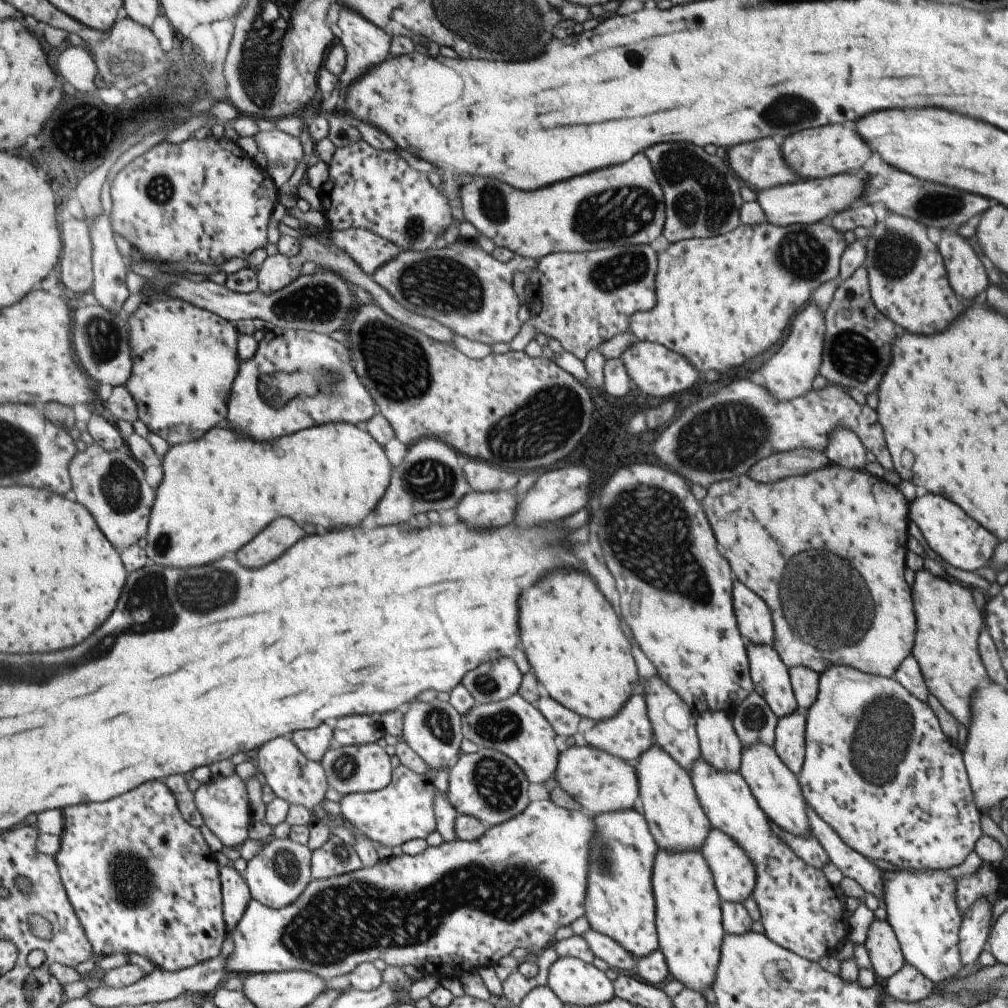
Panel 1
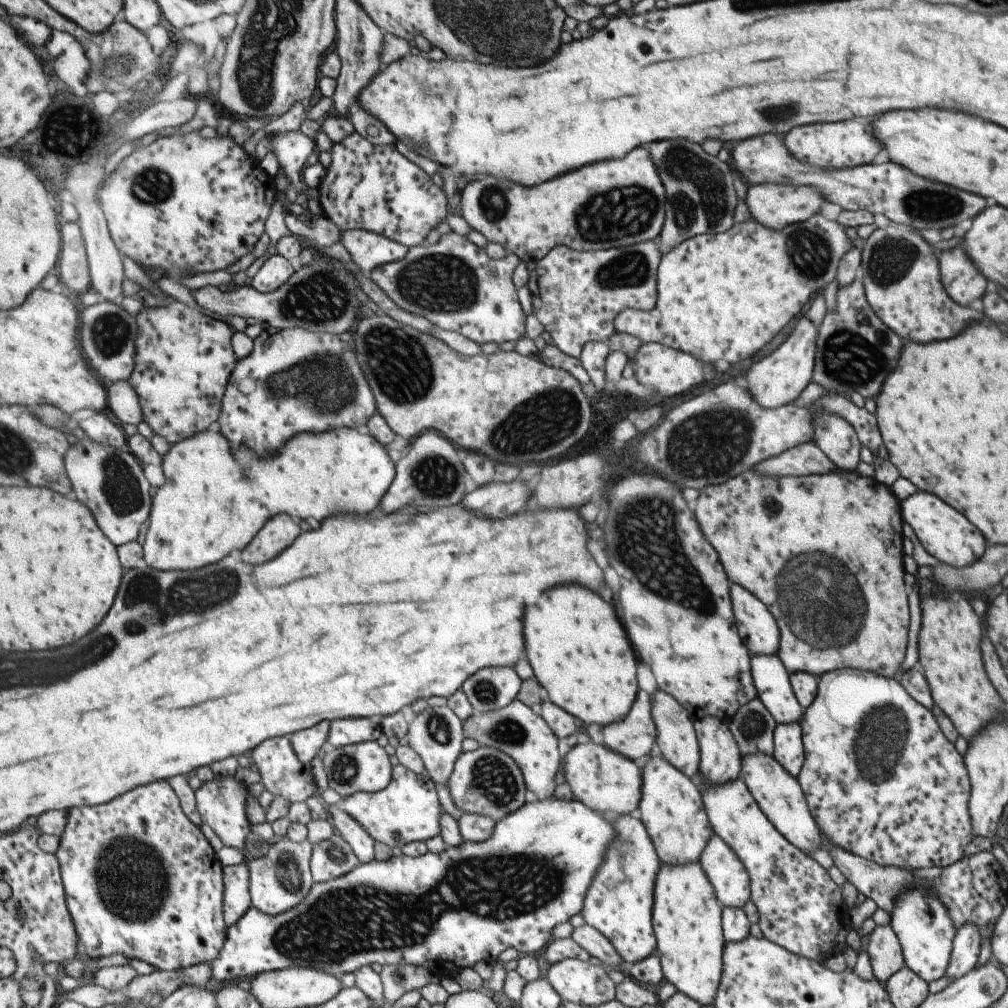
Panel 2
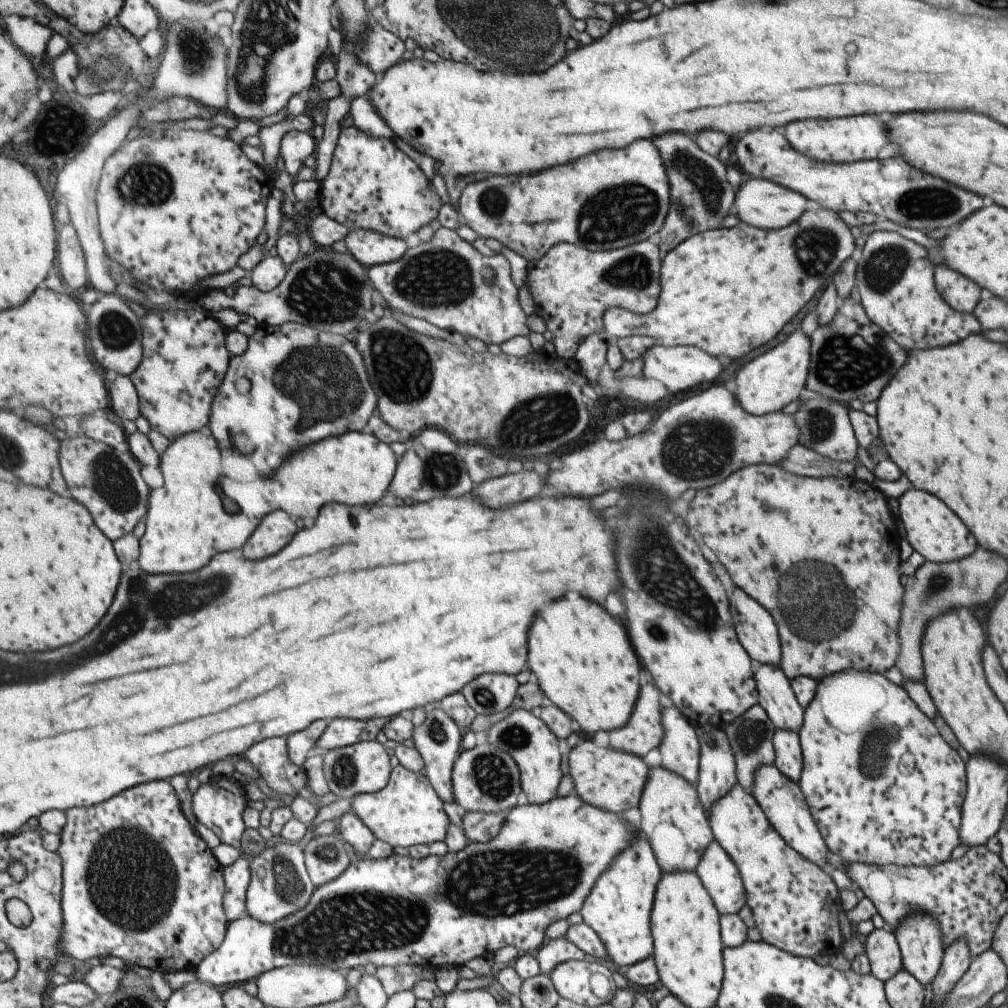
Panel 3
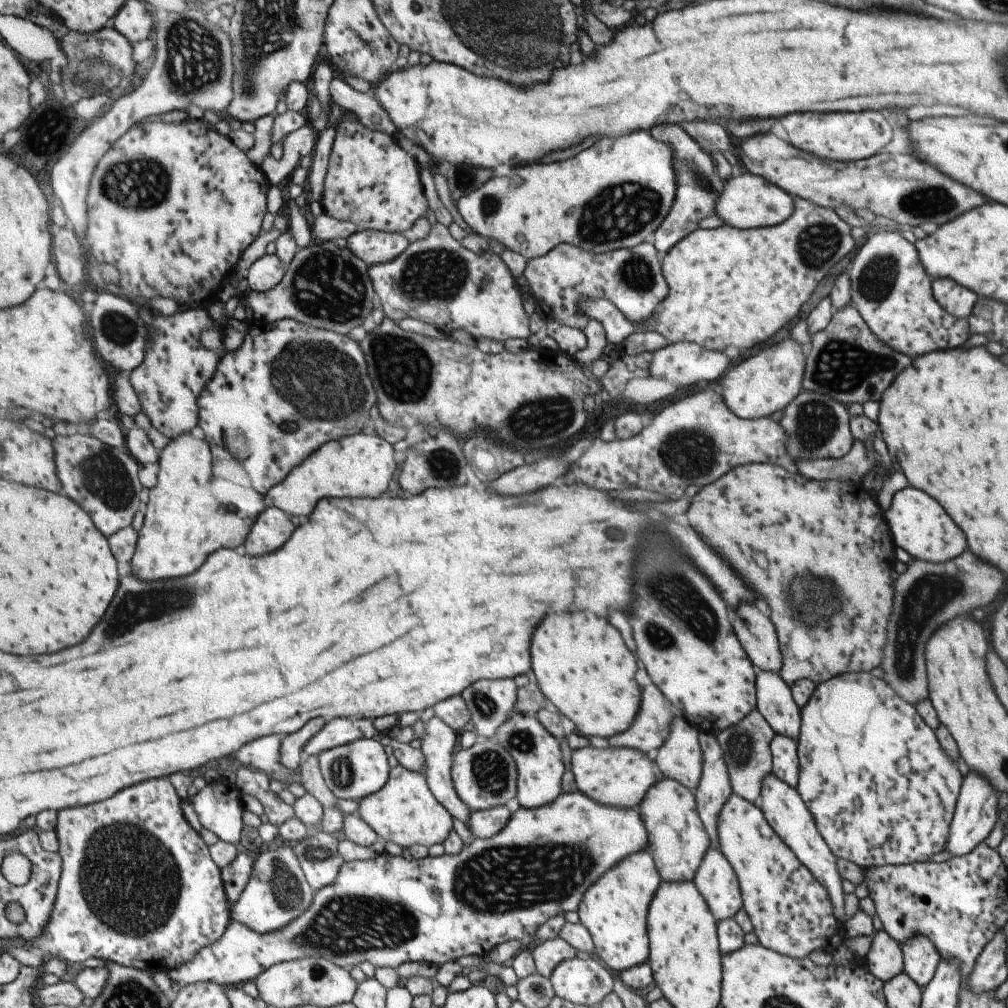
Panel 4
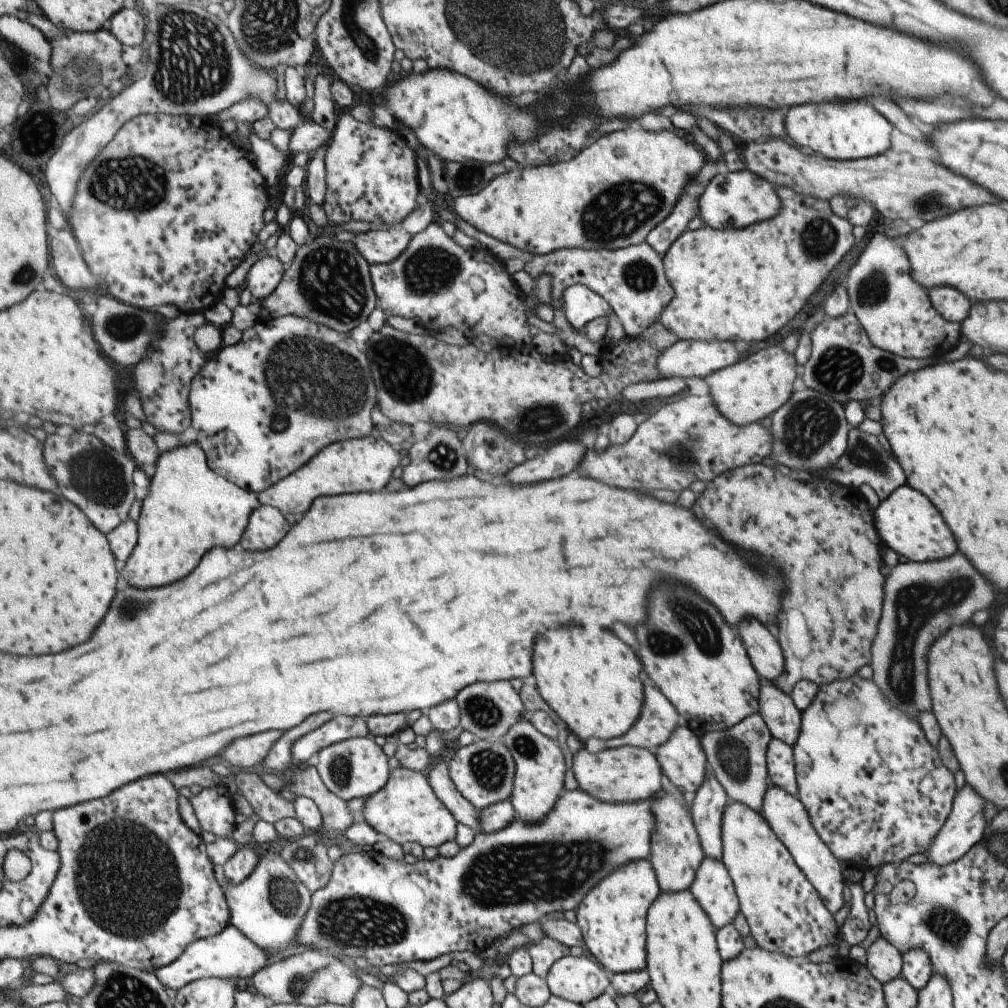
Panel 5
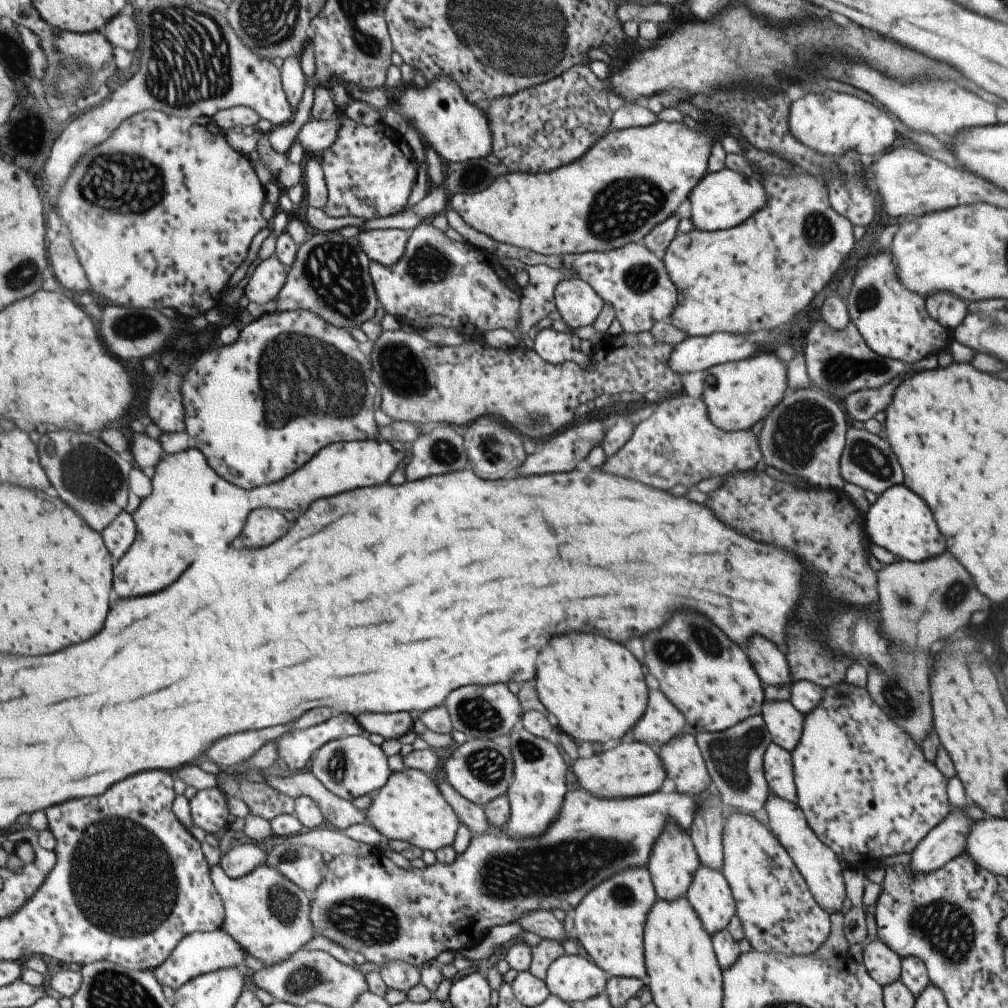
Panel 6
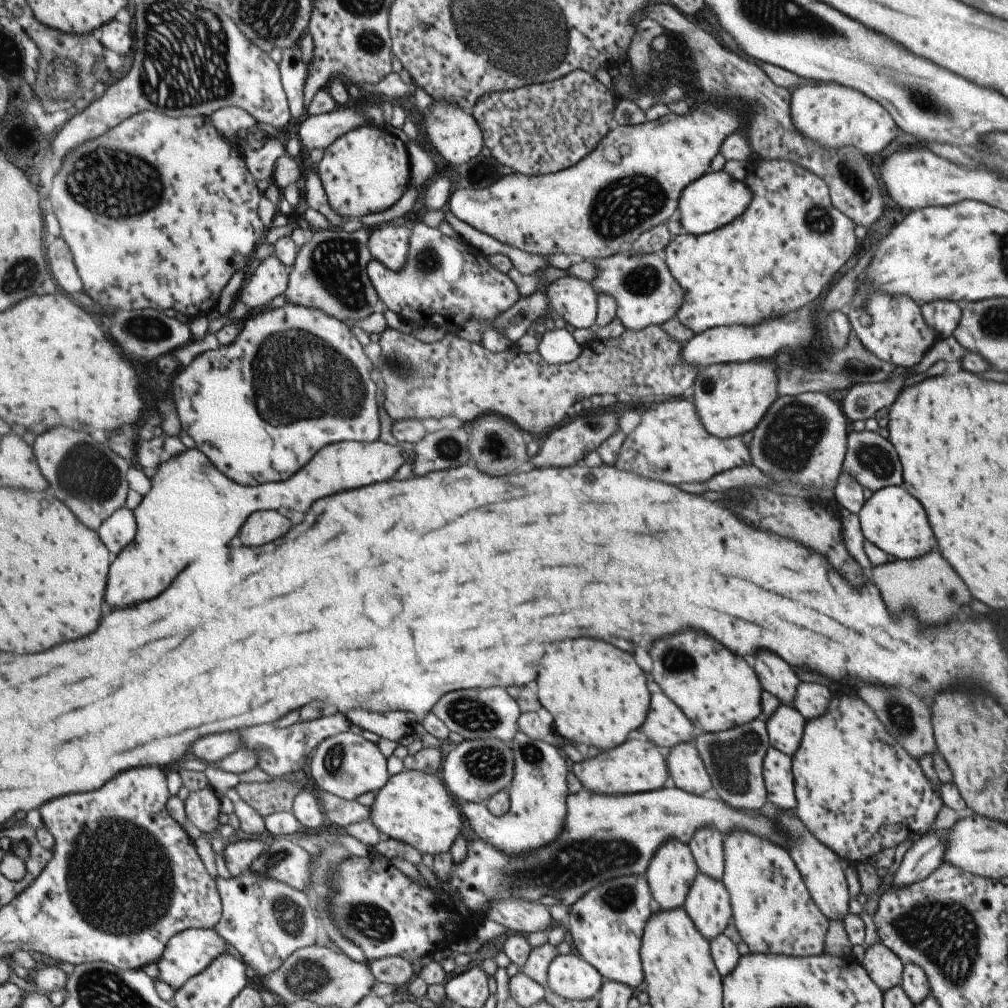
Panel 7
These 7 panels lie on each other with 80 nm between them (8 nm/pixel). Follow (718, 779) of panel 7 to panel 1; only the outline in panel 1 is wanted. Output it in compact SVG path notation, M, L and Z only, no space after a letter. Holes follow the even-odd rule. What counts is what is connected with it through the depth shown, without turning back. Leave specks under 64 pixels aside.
M755 691L747 694L730 715L741 746L756 742L772 746L777 718Z

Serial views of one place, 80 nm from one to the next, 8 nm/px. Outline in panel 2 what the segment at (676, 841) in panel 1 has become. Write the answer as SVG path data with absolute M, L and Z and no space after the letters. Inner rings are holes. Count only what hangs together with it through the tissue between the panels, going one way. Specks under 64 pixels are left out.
M663 757L649 758L642 771L639 818L653 840L658 858L672 865L697 861L713 832L694 780L689 780L686 774Z

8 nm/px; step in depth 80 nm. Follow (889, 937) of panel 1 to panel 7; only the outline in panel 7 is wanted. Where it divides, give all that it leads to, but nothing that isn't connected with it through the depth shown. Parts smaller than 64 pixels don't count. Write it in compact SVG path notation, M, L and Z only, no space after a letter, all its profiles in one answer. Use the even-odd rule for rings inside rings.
M878 940L871 946L865 947L861 966L881 992L900 985L902 963L893 952L887 950Z

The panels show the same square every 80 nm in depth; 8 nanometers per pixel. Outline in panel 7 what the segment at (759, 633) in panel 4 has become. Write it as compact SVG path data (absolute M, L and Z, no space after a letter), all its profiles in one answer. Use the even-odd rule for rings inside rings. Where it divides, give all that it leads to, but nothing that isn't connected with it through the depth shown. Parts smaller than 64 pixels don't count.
M757 650L753 656L753 670L759 678L762 690L777 698L779 704L793 708L797 678L787 662L783 662L777 654L771 654L769 650Z

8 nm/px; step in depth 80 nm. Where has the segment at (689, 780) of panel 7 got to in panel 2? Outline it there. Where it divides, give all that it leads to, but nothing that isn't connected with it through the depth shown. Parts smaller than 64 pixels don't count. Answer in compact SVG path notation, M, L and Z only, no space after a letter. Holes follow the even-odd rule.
M656 688L653 692L653 705L651 707L654 725L658 729L658 745L659 752L667 762L677 767L683 774L694 778L694 774L698 772L698 742L695 731L690 720L689 714L685 707L681 706L670 694Z

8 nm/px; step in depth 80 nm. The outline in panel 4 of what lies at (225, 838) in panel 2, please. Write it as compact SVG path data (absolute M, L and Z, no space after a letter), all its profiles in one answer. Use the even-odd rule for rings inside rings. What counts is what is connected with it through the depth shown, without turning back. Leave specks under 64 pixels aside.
M222 778L207 783L191 802L204 828L214 832L219 840L237 846L245 828L242 793L237 784Z

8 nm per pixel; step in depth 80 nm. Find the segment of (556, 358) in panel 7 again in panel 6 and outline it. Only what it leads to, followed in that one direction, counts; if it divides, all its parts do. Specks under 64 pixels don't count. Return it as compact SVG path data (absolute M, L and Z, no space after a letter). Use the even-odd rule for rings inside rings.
M543 329L536 335L534 349L537 354L550 363L564 363L575 361L585 370L592 364L592 357L581 350L575 350L571 344L571 337L567 333L557 330Z

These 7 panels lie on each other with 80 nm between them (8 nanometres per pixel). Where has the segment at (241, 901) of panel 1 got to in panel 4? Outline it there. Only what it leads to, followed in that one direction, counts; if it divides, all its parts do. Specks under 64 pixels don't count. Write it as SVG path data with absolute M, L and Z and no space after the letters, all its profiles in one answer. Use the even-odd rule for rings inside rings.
M241 850L239 856L223 871L230 908L237 905L252 877L255 855Z

